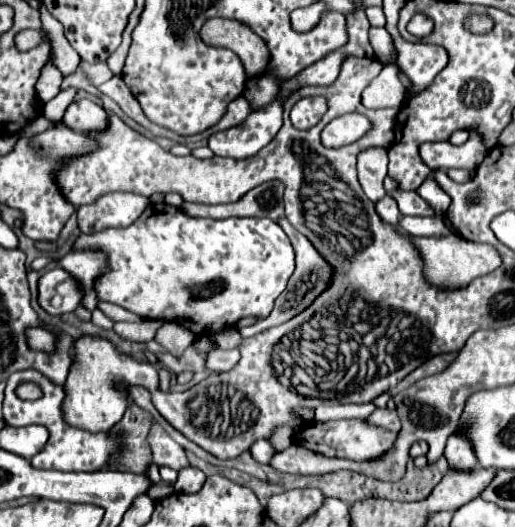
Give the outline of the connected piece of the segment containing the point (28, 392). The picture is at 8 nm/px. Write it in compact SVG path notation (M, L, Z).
M22 383L22 385L16 389L16 393L18 393L20 399L38 399L38 397L42 395L40 387L34 385L34 383Z

